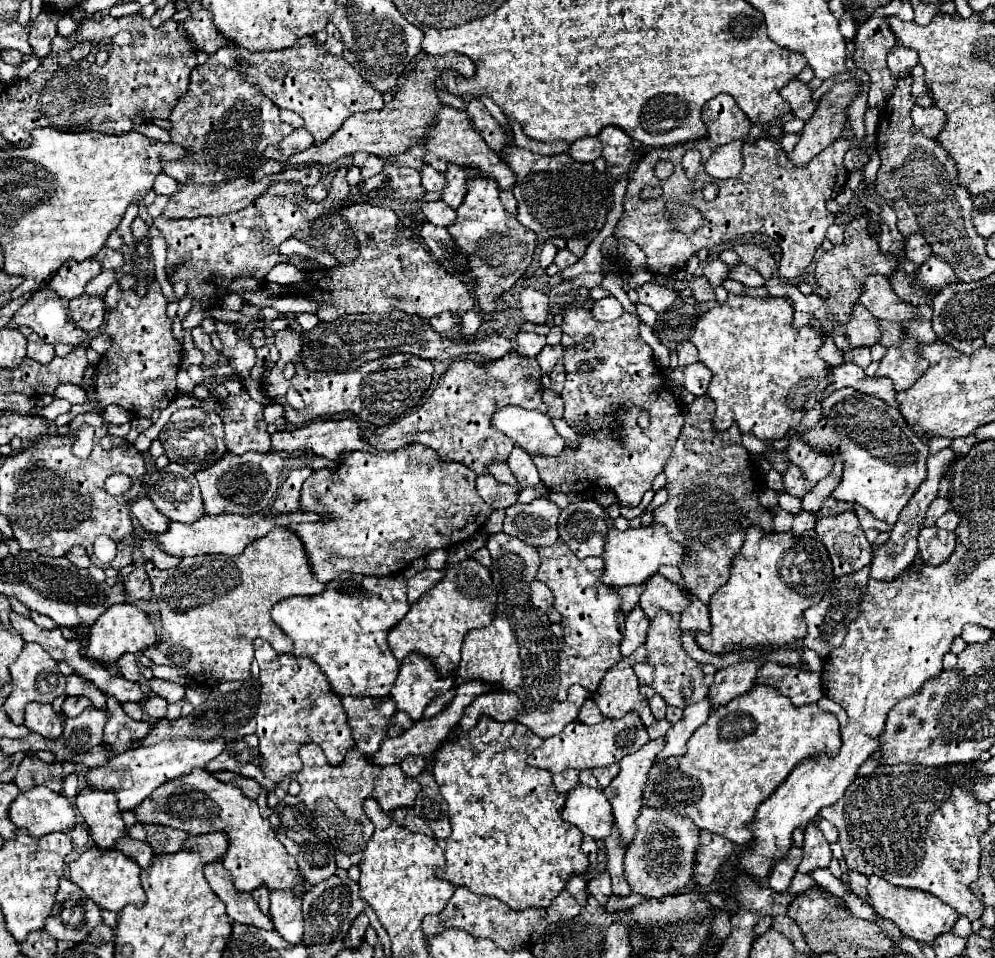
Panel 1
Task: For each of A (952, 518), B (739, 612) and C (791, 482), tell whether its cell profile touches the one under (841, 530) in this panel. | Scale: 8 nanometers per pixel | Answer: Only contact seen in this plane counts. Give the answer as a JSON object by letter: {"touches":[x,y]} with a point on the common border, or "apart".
{"A":"apart","B":{"touches":[828,555]},"C":"apart"}

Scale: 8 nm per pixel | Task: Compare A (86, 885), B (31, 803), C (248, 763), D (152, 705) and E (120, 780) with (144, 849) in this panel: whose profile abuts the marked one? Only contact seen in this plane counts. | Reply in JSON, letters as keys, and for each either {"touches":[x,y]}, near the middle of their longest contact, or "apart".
{"A":{"touches":[127,857]},"B":"apart","C":"apart","D":"apart","E":"apart"}

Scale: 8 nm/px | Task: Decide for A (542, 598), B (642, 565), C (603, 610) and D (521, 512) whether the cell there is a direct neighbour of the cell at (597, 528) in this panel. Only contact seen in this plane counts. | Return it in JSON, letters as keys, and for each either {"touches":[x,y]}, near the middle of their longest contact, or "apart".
{"A":"apart","B":{"touches":[605,542]},"C":{"touches":[574,553]},"D":{"touches":[557,525]}}

